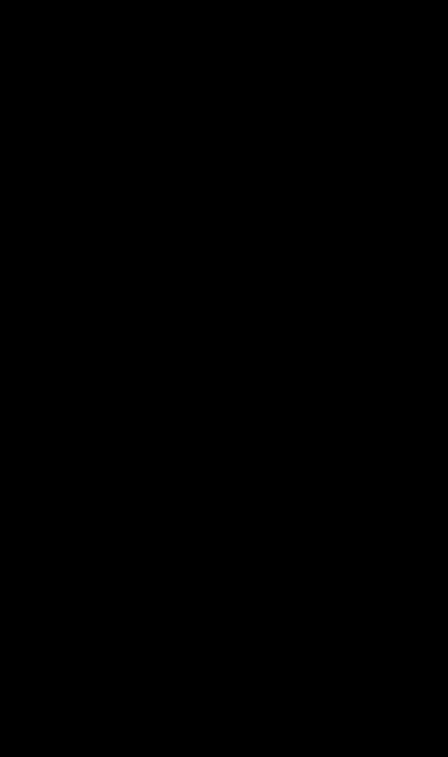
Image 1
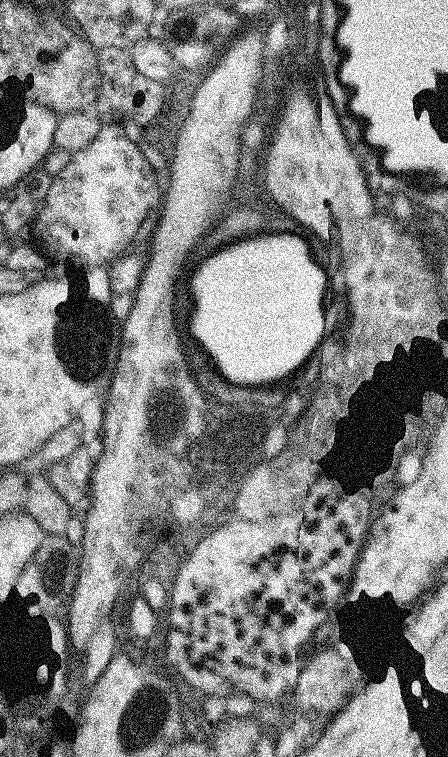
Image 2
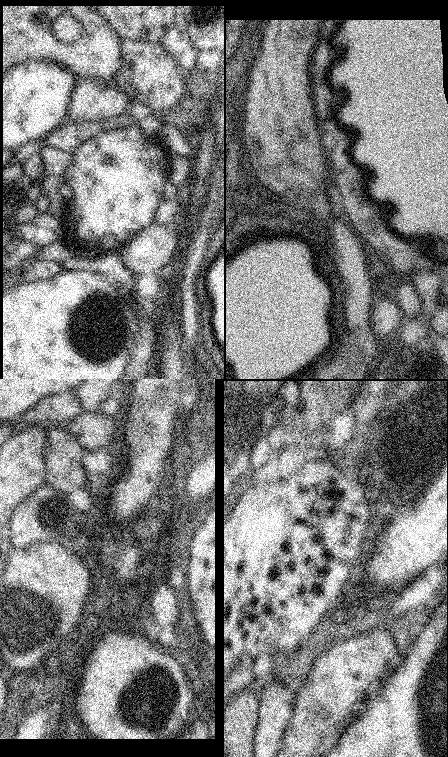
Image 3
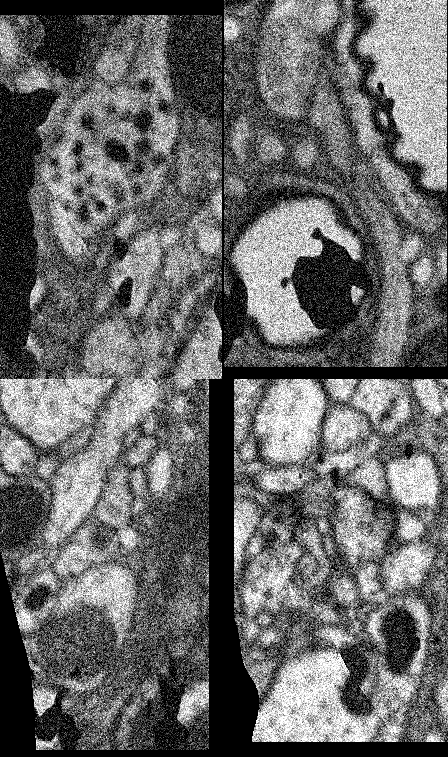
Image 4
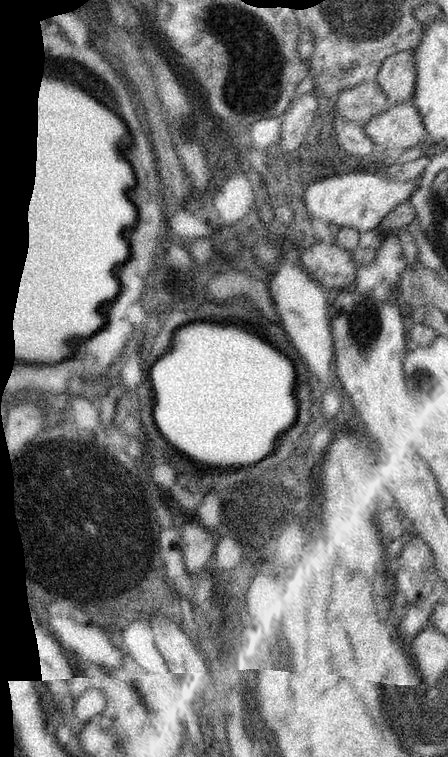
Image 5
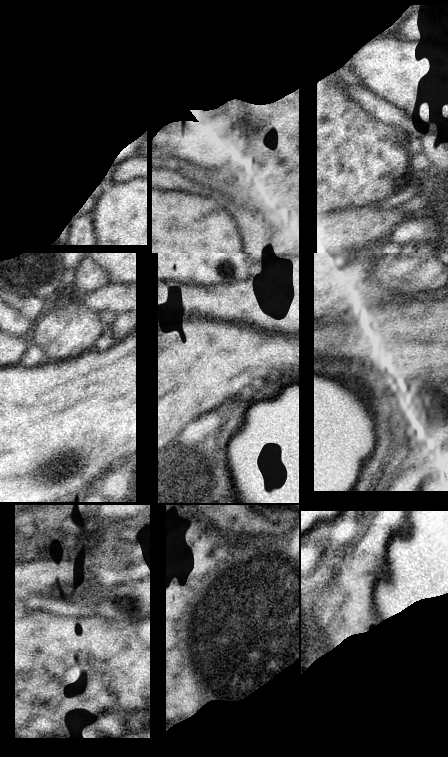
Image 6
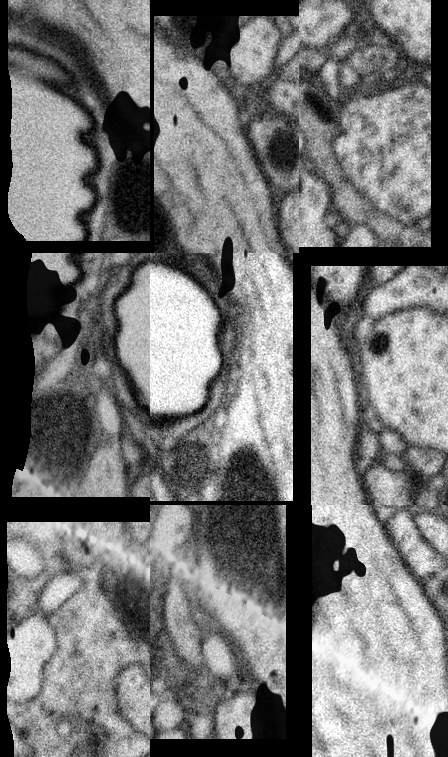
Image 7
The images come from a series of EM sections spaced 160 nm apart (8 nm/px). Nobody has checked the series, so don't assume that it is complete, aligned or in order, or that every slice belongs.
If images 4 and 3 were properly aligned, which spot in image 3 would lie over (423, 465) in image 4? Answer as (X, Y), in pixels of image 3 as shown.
(188, 125)

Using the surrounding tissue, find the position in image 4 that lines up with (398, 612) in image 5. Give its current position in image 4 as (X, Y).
(144, 526)

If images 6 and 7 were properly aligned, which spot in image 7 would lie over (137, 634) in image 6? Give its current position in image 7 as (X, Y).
(65, 568)

